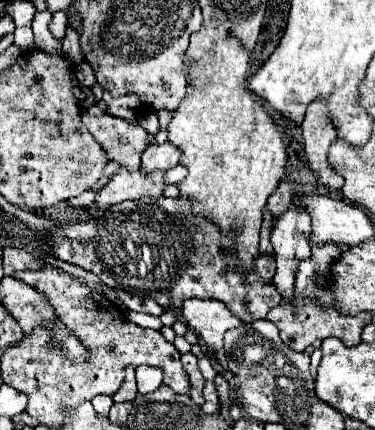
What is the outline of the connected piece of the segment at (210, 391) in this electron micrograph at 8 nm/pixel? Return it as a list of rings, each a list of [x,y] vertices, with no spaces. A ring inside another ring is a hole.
[[[207,381],[207,383],[205,383],[205,405],[201,407],[201,409],[203,409],[203,413],[211,413],[209,409],[213,409],[213,403],[217,405],[217,401],[219,401],[217,387],[215,387],[215,383],[213,383],[213,381]]]

